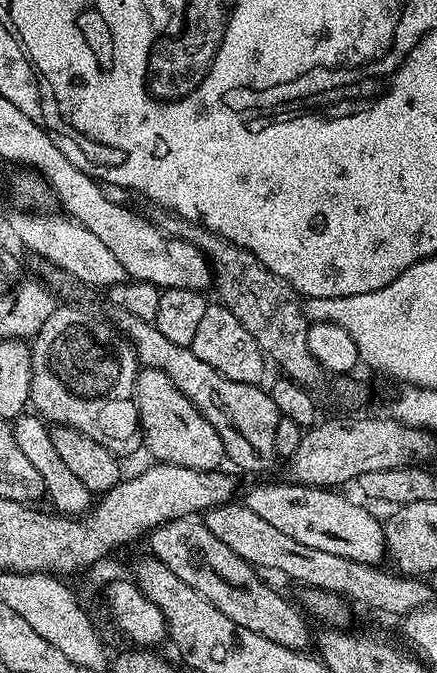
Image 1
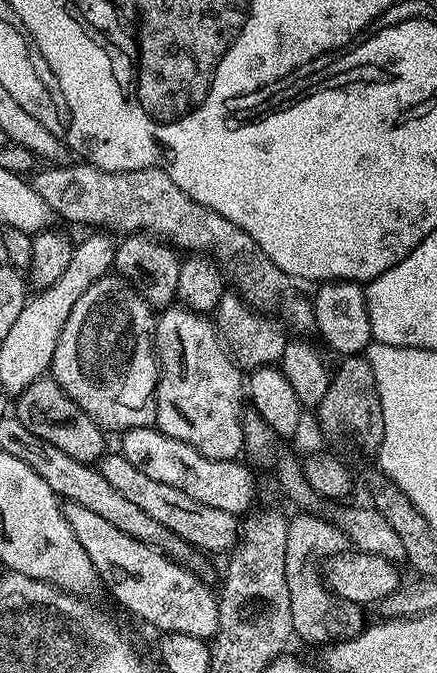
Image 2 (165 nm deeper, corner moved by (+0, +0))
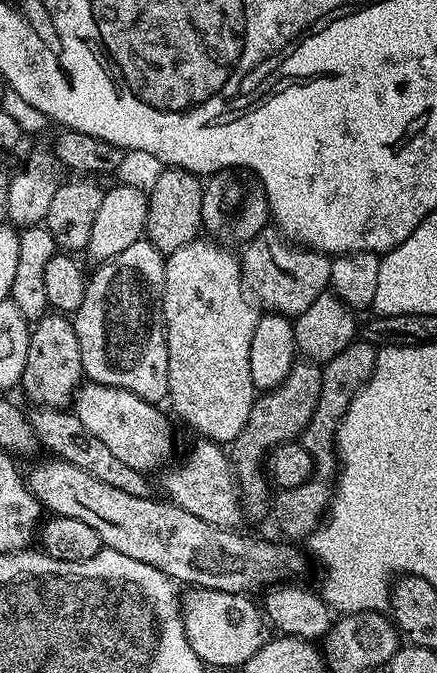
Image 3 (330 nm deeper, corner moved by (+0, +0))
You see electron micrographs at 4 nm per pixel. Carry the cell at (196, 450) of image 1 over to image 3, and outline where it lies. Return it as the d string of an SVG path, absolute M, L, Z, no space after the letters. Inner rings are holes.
M197 238L182 250L167 253L164 261L164 329L168 347L168 395L172 408L197 432L197 437L221 446L231 445L242 434L258 390L250 378L250 341L258 308L240 279L240 261L231 247Z

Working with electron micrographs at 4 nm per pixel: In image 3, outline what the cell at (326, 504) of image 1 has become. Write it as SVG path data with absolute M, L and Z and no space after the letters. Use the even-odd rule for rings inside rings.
M81 383L74 397L78 422L82 422L82 426L86 426L86 430L100 439L121 462L126 462L126 466L145 474L152 474L155 468L163 469L173 459L172 424L160 410L130 390L105 384Z

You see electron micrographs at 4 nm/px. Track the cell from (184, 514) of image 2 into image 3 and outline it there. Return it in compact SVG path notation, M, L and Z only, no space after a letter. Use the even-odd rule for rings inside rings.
M39 406L31 410L33 411L30 412L32 429L39 447L48 451L45 453L51 454L55 459L70 462L70 466L78 466L78 470L86 470L86 474L94 474L94 478L98 478L98 482L106 482L106 486L114 486L126 494L135 496L149 495L149 477L143 472L126 466L126 462L121 462L100 439L94 438L94 434L90 434L90 430L86 430L86 426L78 422L75 411Z

